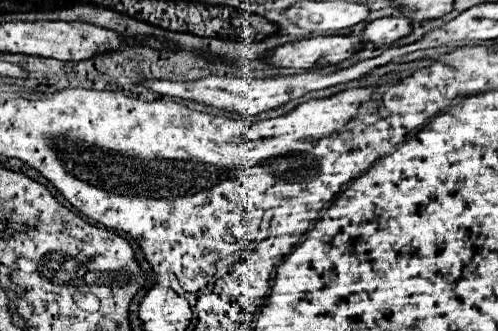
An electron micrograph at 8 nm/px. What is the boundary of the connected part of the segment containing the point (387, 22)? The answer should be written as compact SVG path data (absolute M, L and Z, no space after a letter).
M385 17L369 23L363 31L363 39L375 45L391 45L413 31L413 21L407 17Z

